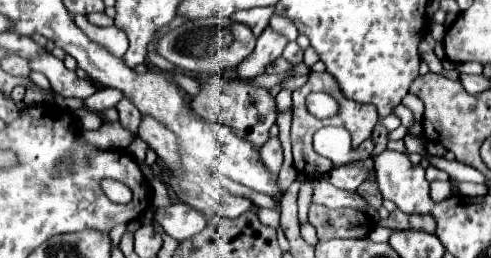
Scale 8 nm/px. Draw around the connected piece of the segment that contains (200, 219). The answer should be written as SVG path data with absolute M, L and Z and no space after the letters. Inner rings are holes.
M177 202L177 204L171 204L169 208L157 210L155 220L177 242L197 236L207 226L205 216L201 216L201 212L193 210L189 204L183 204L183 202Z

